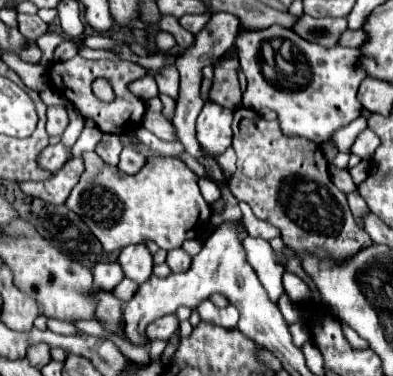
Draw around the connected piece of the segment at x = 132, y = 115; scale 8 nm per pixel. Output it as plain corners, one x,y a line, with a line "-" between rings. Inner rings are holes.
80,55
68,59
68,61
56,61
50,65
48,69
48,75
50,75
50,87
56,89
58,93
62,93
86,119
94,121
102,133
114,133
114,135
128,135
136,129
136,125
142,123
142,117
144,117
144,101
134,97
126,85
142,75
146,75
146,71
132,63
132,61
92,61
92,59
84,59
-
94,79
110,79
110,85
114,87
114,101
106,103
106,101
100,101
94,91
92,91
92,83

